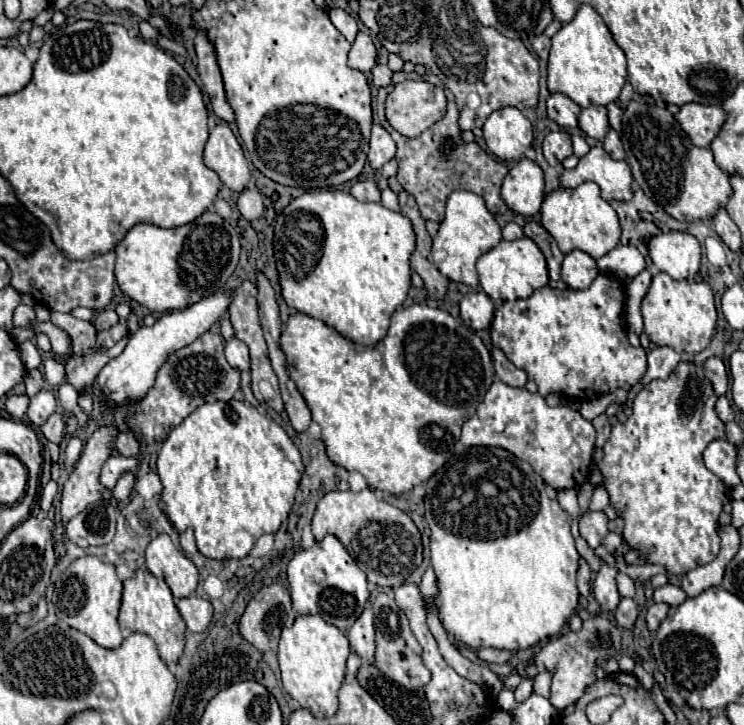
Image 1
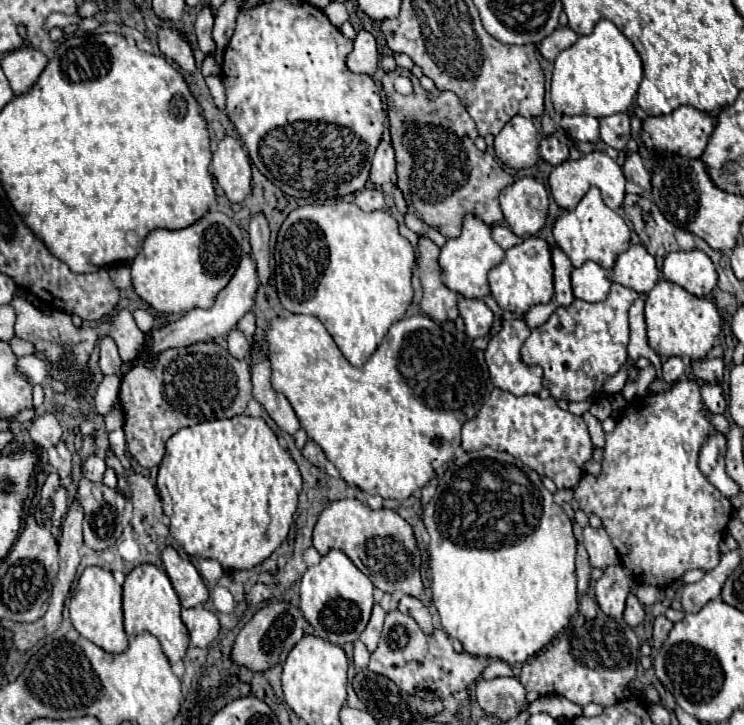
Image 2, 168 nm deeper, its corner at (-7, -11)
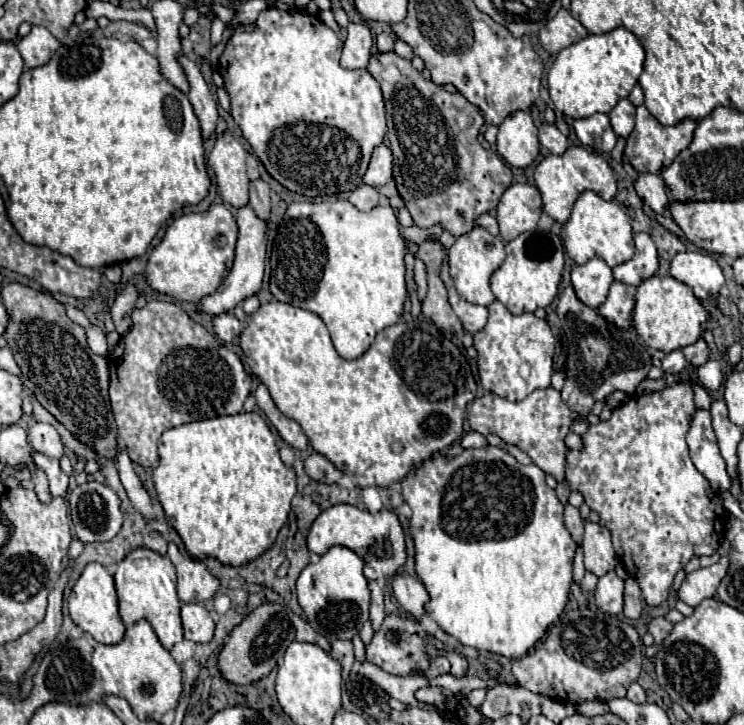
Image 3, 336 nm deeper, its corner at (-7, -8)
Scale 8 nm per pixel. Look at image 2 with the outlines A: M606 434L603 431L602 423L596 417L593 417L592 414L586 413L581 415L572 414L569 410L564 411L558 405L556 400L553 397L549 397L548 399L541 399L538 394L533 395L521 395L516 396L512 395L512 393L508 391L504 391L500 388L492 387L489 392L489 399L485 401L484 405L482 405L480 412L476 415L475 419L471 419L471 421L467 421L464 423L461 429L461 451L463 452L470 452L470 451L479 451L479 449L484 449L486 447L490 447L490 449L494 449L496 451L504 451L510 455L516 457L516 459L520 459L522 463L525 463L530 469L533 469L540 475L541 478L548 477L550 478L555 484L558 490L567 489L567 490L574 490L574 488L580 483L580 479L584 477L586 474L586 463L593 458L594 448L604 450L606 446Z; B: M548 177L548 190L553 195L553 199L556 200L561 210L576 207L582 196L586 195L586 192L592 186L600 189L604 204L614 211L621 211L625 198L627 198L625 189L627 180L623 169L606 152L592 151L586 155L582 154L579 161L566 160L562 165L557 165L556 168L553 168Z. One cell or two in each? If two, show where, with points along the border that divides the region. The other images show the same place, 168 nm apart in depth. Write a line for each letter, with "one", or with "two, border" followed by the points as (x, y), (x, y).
A: two, border (581, 415), (587, 426), (591, 443), (595, 447)
B: one

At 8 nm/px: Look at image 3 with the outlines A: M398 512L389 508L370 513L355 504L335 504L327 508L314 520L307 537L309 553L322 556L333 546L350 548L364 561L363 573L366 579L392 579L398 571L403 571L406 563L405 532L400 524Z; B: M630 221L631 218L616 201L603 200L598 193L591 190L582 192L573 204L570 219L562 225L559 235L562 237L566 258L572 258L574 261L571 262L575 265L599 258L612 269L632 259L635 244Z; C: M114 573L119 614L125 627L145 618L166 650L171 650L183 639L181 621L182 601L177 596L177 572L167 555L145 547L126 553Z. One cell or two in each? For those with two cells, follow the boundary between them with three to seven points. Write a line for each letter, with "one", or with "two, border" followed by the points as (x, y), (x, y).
A: one
B: one
C: one

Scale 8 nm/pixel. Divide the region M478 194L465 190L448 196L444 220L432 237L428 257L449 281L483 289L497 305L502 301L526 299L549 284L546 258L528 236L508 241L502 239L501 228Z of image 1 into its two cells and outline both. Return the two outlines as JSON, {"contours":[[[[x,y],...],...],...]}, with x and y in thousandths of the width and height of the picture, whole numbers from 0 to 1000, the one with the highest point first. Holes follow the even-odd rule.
{"contours":[[[[625,262],[609,265],[601,274],[597,303],[593,305],[589,320],[581,327],[577,360],[585,364],[590,375],[603,383],[603,388],[644,397],[641,357],[665,342],[675,331],[673,314],[665,302],[642,268]]],[[[710,326],[690,332],[675,330],[665,342],[641,357],[640,372],[644,379],[644,397],[649,399],[667,421],[675,415],[711,411],[719,400],[731,397],[739,389],[734,356],[724,339]]]]}

